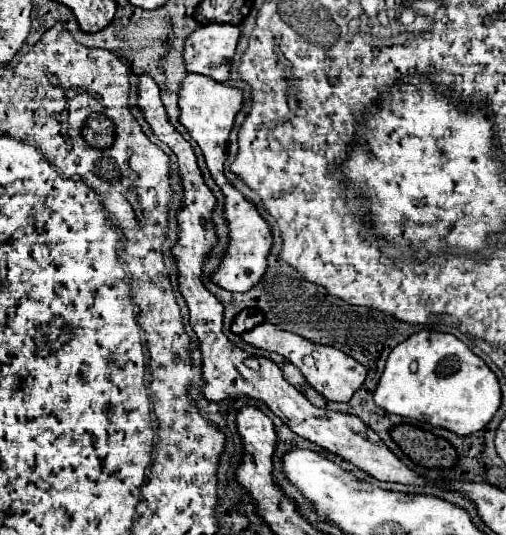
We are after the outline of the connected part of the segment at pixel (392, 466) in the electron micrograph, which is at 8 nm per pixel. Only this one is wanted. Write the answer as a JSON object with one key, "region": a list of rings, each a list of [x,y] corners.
{"region":[[[150,76],[140,78],[138,106],[144,112],[144,116],[146,116],[148,124],[152,126],[154,134],[166,146],[170,146],[170,150],[176,154],[178,164],[180,164],[180,176],[182,176],[186,198],[184,198],[182,212],[178,212],[180,240],[172,248],[172,254],[176,256],[176,264],[178,264],[180,292],[182,292],[184,300],[188,302],[190,324],[192,324],[192,328],[194,328],[194,332],[198,334],[198,340],[200,340],[202,366],[204,366],[204,372],[202,372],[202,376],[204,376],[204,386],[202,386],[204,398],[208,398],[212,402],[226,400],[226,398],[238,398],[238,396],[248,396],[248,398],[260,400],[284,424],[288,424],[288,428],[294,434],[314,442],[320,448],[326,448],[326,450],[342,456],[344,460],[350,460],[354,466],[362,468],[366,474],[370,474],[378,480],[390,480],[390,482],[402,482],[402,484],[424,484],[426,480],[420,478],[414,470],[410,470],[400,458],[396,458],[390,452],[390,448],[380,440],[380,436],[372,428],[368,428],[358,416],[344,414],[344,412],[332,412],[332,410],[326,410],[326,408],[324,410],[316,408],[312,402],[306,400],[306,396],[300,390],[296,390],[284,378],[284,374],[282,374],[280,366],[276,366],[276,362],[272,362],[270,358],[258,356],[256,358],[258,366],[250,368],[248,360],[252,356],[226,338],[226,334],[222,332],[224,304],[202,282],[204,262],[210,258],[212,248],[218,244],[218,236],[216,236],[214,222],[212,222],[212,210],[216,206],[216,198],[210,192],[210,188],[204,184],[204,178],[202,178],[202,172],[196,164],[196,156],[194,156],[192,146],[180,136],[180,132],[172,126],[168,114],[164,112],[164,106],[162,106],[162,100],[160,100],[160,90],[158,90],[156,82]]]}

